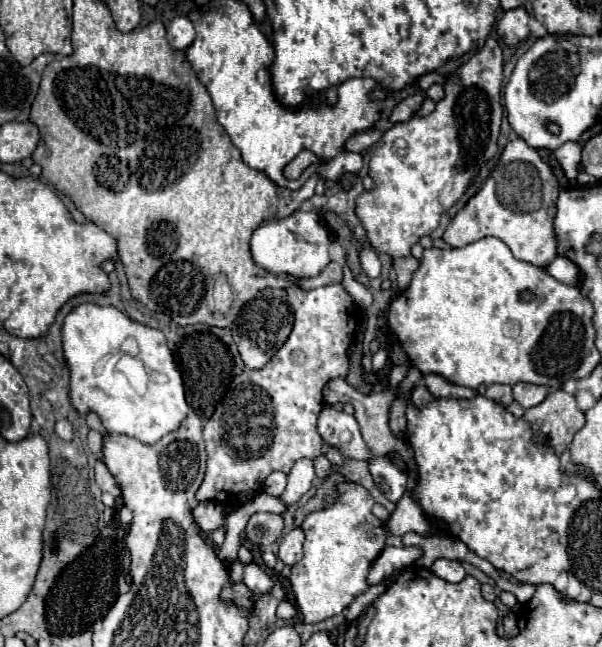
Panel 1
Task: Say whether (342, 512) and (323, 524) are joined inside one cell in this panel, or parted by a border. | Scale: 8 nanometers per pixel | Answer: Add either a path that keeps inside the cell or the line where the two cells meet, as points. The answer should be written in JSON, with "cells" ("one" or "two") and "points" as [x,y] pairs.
{"cells":"one","points":[[332,522]]}

